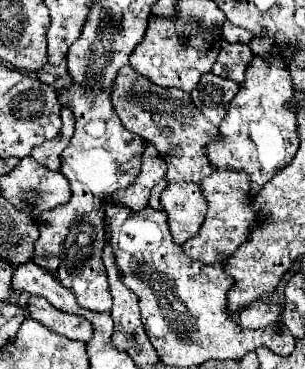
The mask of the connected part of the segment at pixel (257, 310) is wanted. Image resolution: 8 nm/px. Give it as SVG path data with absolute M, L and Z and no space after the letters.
M253 300L253 304L245 306L239 312L239 324L243 328L265 328L281 318L283 306L281 304L269 304L265 300Z

